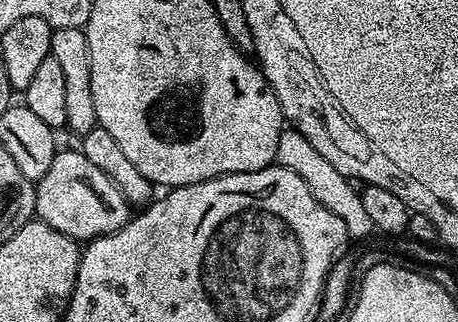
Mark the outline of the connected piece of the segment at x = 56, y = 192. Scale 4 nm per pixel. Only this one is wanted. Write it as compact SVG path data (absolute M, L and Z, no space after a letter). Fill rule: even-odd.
M57 149L54 160L46 176L42 176L34 184L36 187L35 217L41 222L50 224L62 236L75 238L77 243L87 244L94 238L101 238L122 228L130 217L128 202L118 192L118 188L102 172L102 168L90 164L79 149Z

